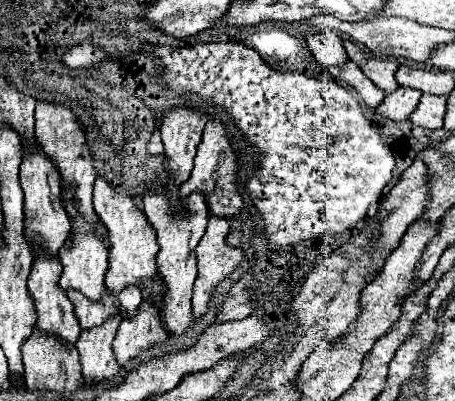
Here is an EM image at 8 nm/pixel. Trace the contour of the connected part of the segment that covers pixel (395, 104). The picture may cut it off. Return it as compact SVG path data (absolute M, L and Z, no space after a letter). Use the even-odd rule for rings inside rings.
M397 88L393 94L387 94L383 104L375 110L379 116L385 116L395 122L403 122L417 108L421 92L411 88Z

